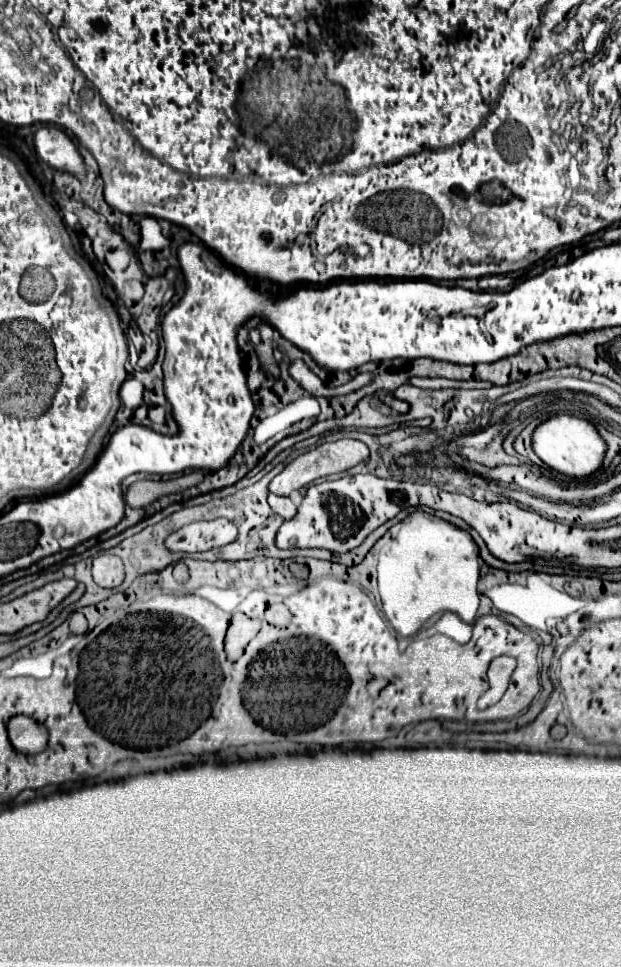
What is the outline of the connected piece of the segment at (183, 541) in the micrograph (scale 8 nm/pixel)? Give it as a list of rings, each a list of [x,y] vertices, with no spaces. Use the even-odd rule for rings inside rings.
[[[217,518],[211,522],[197,522],[197,524],[187,524],[167,536],[165,548],[169,552],[205,552],[211,548],[221,548],[237,540],[237,528],[225,520]]]

